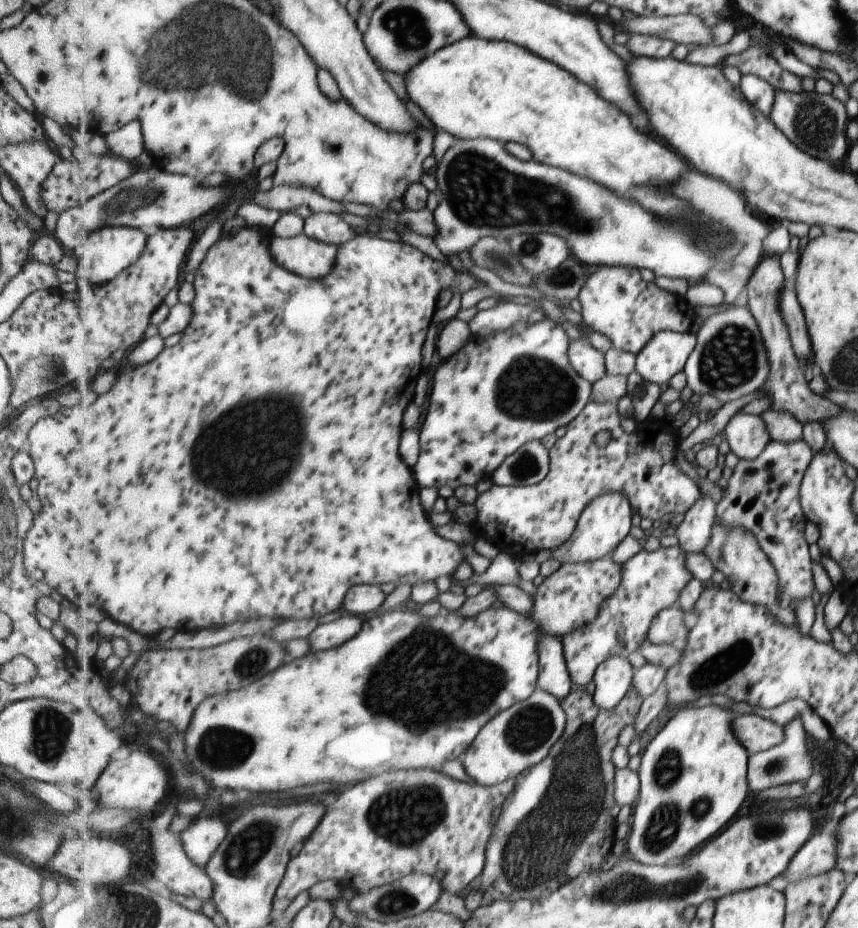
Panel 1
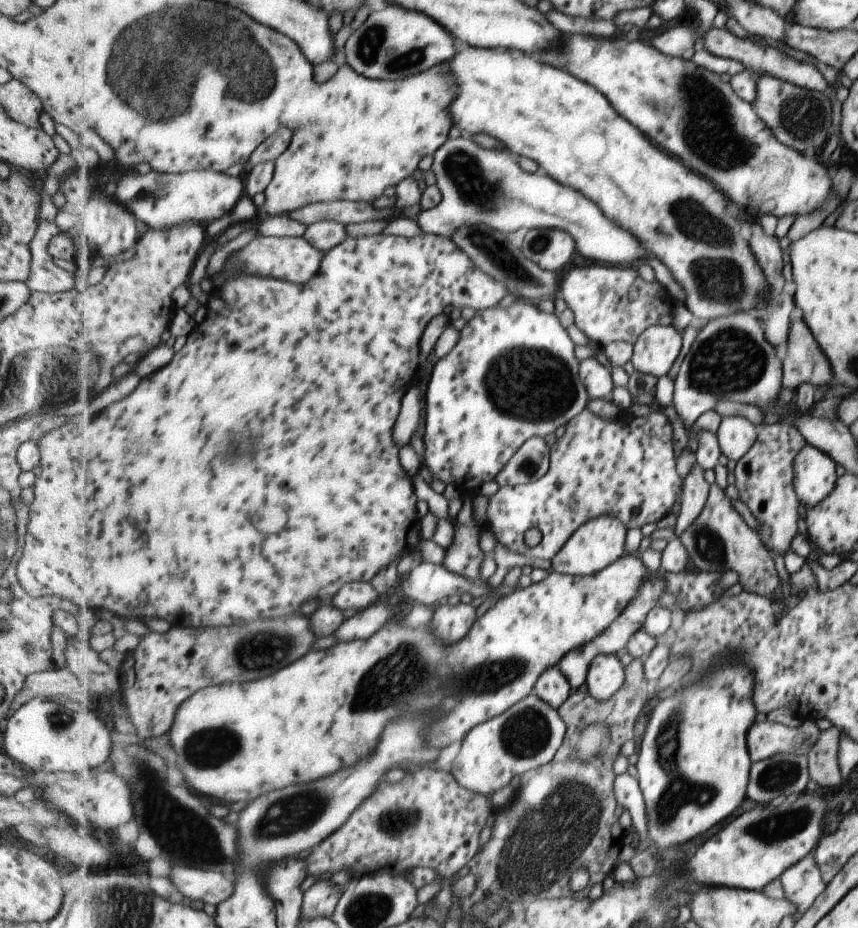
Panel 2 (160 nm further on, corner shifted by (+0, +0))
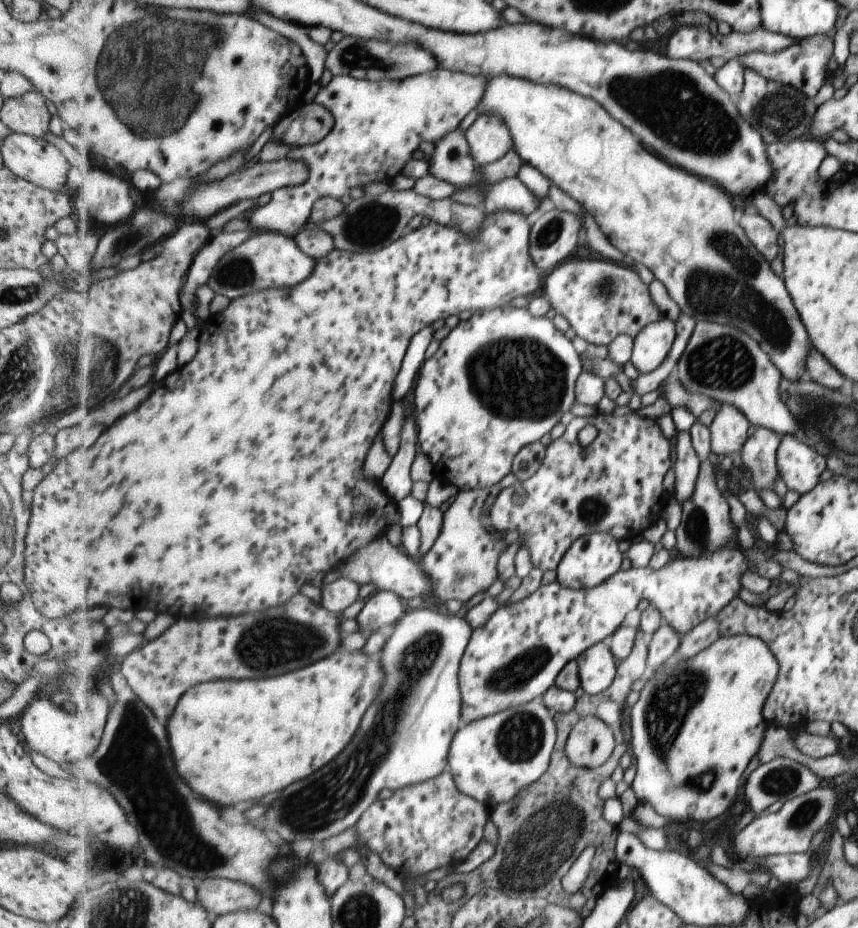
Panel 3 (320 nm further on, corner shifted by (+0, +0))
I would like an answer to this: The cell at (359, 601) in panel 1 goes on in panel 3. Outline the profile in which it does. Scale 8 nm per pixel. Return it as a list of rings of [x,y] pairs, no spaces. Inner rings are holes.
[[[341,578],[331,584],[325,584],[321,586],[320,605],[330,612],[341,615],[353,602],[360,600],[360,587],[361,584],[349,578]]]

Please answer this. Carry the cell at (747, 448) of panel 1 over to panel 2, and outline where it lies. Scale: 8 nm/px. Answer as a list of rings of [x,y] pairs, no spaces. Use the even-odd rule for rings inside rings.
[[[744,416],[722,417],[716,432],[722,454],[731,460],[741,460],[757,438],[757,428]]]

